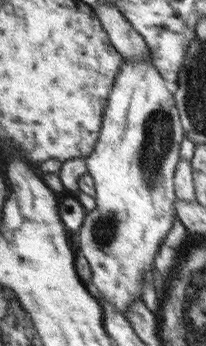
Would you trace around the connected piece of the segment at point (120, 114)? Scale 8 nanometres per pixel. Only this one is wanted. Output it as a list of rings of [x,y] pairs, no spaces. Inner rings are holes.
[[[142,59],[138,63],[132,63],[132,61],[126,61],[122,67],[122,78],[118,78],[118,86],[114,86],[114,94],[109,96],[109,106],[105,110],[105,118],[103,118],[103,125],[101,130],[101,138],[97,142],[97,148],[90,155],[86,156],[87,165],[89,166],[89,173],[95,180],[97,188],[96,210],[87,213],[85,223],[79,230],[79,234],[76,240],[76,249],[79,253],[82,253],[84,257],[89,260],[93,270],[93,279],[90,282],[90,287],[99,292],[99,296],[110,301],[110,304],[122,315],[127,312],[127,308],[133,304],[134,300],[140,298],[140,284],[144,280],[144,274],[150,272],[152,268],[152,260],[155,260],[155,256],[159,252],[159,246],[163,244],[163,240],[167,234],[170,233],[171,227],[174,225],[174,194],[172,194],[172,174],[176,172],[178,160],[178,146],[180,146],[180,140],[182,140],[182,130],[180,130],[180,122],[178,122],[178,112],[174,108],[174,101],[172,100],[172,94],[170,90],[166,88],[164,84],[164,78],[158,74],[152,60]]]

